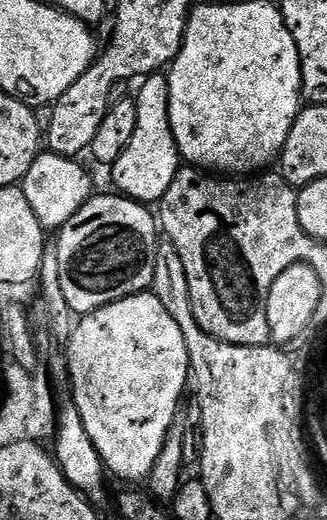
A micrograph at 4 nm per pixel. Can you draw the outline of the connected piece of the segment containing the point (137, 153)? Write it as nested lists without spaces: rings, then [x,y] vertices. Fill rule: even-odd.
[[[161,73],[150,75],[140,87],[141,92],[136,92],[135,95],[137,100],[135,134],[131,136],[131,145],[123,149],[119,161],[113,163],[111,174],[113,183],[117,186],[114,188],[125,198],[146,205],[157,205],[167,193],[167,189],[171,189],[171,181],[175,181],[183,160],[177,151],[177,142],[169,120],[168,78]]]

